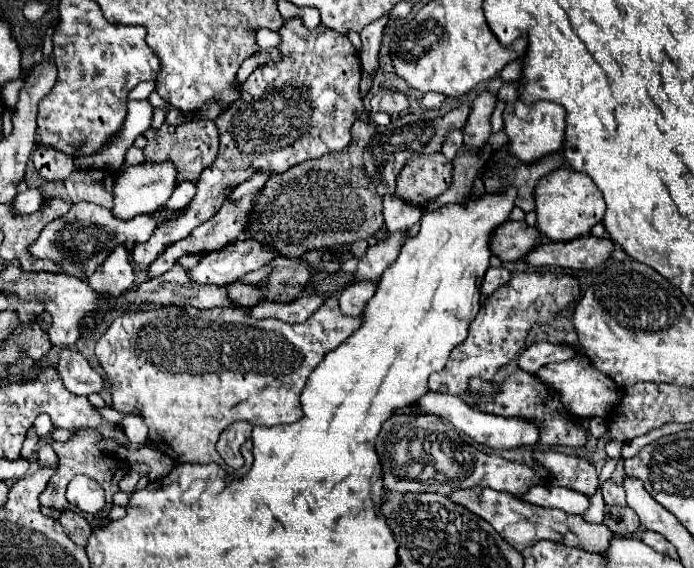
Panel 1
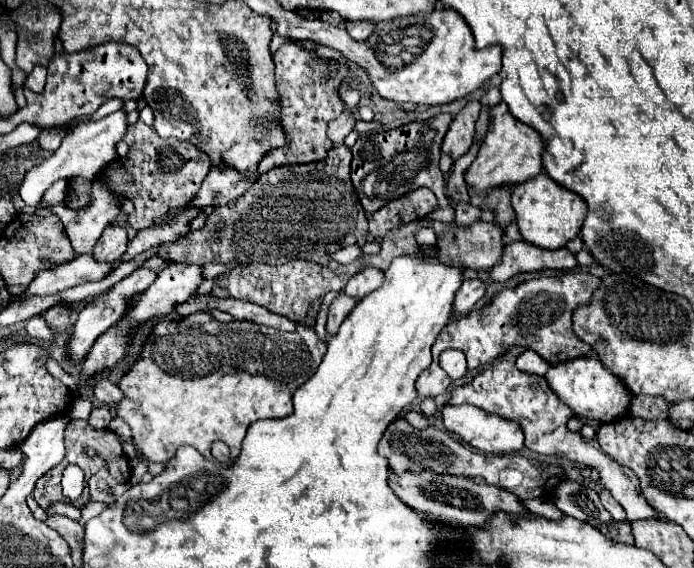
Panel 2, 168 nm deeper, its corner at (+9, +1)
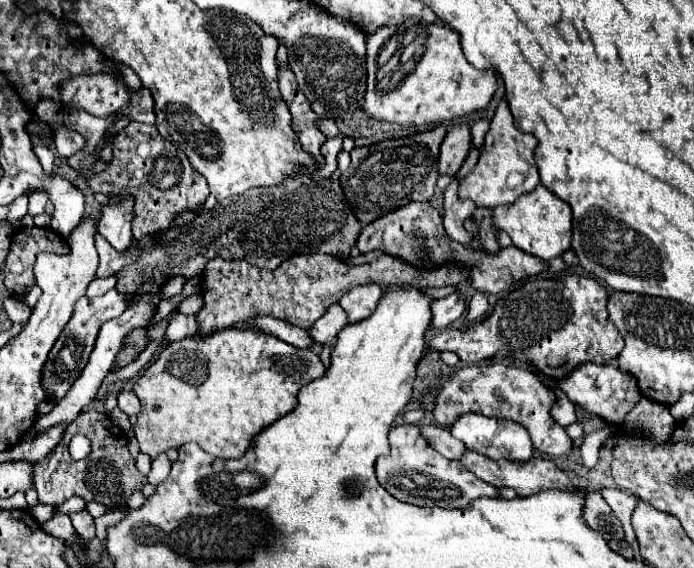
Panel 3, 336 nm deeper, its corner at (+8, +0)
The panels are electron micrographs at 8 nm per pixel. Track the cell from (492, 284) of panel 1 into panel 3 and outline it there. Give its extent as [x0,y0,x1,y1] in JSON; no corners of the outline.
[431,291,467,329]

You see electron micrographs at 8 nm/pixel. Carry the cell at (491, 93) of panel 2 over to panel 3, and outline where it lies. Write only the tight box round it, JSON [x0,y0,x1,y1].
[471,117,489,147]

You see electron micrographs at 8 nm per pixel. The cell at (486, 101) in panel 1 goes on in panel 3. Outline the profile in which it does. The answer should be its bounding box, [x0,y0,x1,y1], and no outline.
[439,125,471,175]

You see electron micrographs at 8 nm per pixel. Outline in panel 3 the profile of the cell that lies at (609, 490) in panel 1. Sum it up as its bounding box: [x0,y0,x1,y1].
[601,489,637,543]

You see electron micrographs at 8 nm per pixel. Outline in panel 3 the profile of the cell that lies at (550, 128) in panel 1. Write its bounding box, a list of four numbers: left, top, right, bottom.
[459,99,539,209]

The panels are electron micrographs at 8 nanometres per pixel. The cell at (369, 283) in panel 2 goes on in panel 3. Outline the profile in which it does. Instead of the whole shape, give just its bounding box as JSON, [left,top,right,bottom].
[339,285,381,323]

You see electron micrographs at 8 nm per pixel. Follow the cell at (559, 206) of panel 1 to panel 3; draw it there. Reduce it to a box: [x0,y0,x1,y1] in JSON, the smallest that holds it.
[493,183,571,261]

